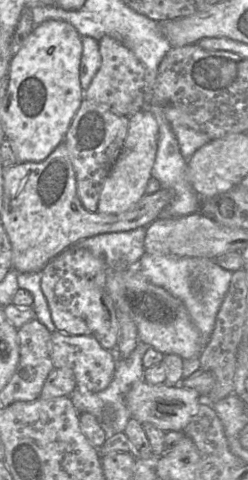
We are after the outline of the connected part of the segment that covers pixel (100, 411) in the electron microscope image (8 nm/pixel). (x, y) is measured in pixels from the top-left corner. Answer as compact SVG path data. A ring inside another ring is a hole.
M139 343L128 357L118 359L113 379L104 390L90 392L76 389L69 396L80 413L90 413L98 420L108 436L123 433L129 420L132 418L126 403L126 396L134 384L143 380L145 367L143 366L142 359L149 348L152 347L144 343Z

